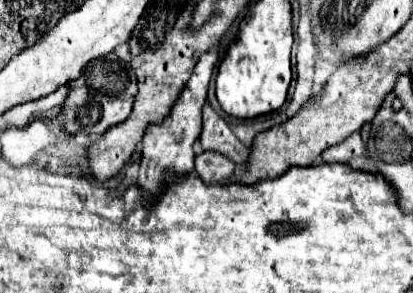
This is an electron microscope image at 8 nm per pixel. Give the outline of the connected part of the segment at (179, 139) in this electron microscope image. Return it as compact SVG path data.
M210 48L198 58L198 64L182 88L180 96L176 98L174 106L170 112L162 118L160 124L150 124L144 132L142 138L142 162L140 162L140 176L138 184L148 192L148 198L156 196L162 188L164 182L164 172L194 172L194 142L198 140L202 132L202 106L206 102L206 92L208 92L208 82L212 76L212 70L218 62L218 48Z

